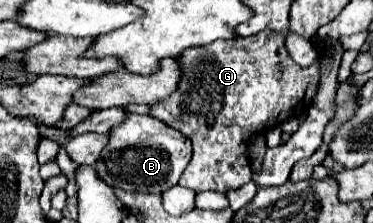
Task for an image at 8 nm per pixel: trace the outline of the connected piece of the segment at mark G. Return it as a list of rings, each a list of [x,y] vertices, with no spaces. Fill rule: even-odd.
[[[261,31],[251,37],[237,37],[235,41],[213,41],[209,45],[197,49],[185,49],[177,61],[181,63],[181,81],[173,95],[169,95],[161,103],[189,103],[189,139],[193,143],[193,161],[189,169],[181,175],[181,185],[193,189],[195,193],[201,191],[229,191],[241,187],[251,181],[251,163],[247,159],[247,147],[251,137],[267,131],[267,125],[283,123],[291,117],[303,115],[319,85],[319,63],[325,57],[325,51],[319,51],[317,61],[309,67],[299,67],[285,49],[285,33]]]

